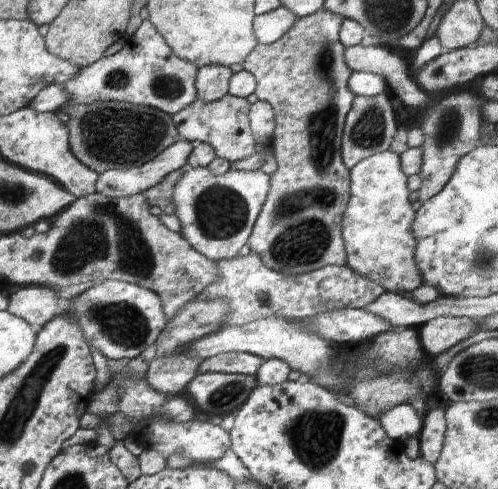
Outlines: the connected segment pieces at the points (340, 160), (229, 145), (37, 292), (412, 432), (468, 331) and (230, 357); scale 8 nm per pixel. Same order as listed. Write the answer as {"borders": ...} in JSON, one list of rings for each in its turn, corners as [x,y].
{"borders":[[[[324,8],[318,10],[318,12],[313,12],[310,16],[298,17],[296,24],[292,28],[289,28],[288,32],[285,32],[276,42],[269,45],[258,43],[257,47],[250,52],[249,58],[242,63],[242,68],[246,72],[250,72],[256,79],[256,90],[254,94],[256,94],[258,100],[268,102],[272,107],[275,126],[270,147],[278,166],[276,171],[270,175],[272,177],[272,187],[269,189],[268,198],[265,200],[261,214],[254,224],[252,235],[249,237],[250,250],[256,252],[256,254],[260,254],[262,262],[270,270],[276,270],[276,272],[285,274],[285,276],[317,271],[319,268],[330,265],[344,266],[347,264],[346,250],[341,232],[342,218],[344,218],[344,211],[346,210],[346,206],[348,206],[348,199],[350,198],[350,168],[345,164],[344,158],[341,156],[341,139],[342,132],[345,128],[345,119],[349,111],[353,108],[355,96],[353,92],[350,92],[349,87],[349,79],[353,74],[353,70],[348,68],[348,64],[344,60],[346,46],[342,44],[340,39],[342,22],[344,22],[342,16],[338,16],[338,14],[334,14]]],[[[230,94],[214,102],[204,102],[196,98],[189,107],[183,108],[174,115],[174,124],[184,140],[210,144],[214,148],[215,158],[223,158],[229,163],[235,163],[256,153],[254,136],[248,126],[248,108],[250,104],[245,98]]],[[[22,286],[9,298],[7,312],[30,324],[45,327],[57,317],[57,290],[40,286]]],[[[409,404],[390,408],[390,410],[382,412],[377,419],[381,421],[382,428],[385,428],[391,438],[401,440],[403,443],[408,438],[418,437],[423,425],[423,419]]],[[[437,317],[420,326],[421,345],[425,355],[435,358],[479,329],[480,321],[472,318]]],[[[221,353],[204,359],[199,372],[226,372],[226,374],[255,376],[262,361],[259,356],[249,353]]]]}

